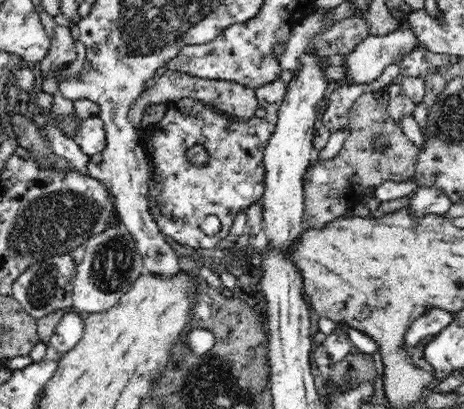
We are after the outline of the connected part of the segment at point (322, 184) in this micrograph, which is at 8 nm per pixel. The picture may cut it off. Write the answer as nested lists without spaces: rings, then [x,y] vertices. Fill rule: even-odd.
[[[386,87],[363,93],[353,103],[348,114],[348,128],[348,136],[339,154],[332,159],[314,161],[305,176],[303,225],[307,228],[323,228],[327,222],[342,217],[351,200],[363,196],[367,188],[376,188],[387,181],[405,182],[415,170],[419,148],[406,137],[390,114]],[[377,136],[387,140],[387,145],[381,151],[373,147]]]

